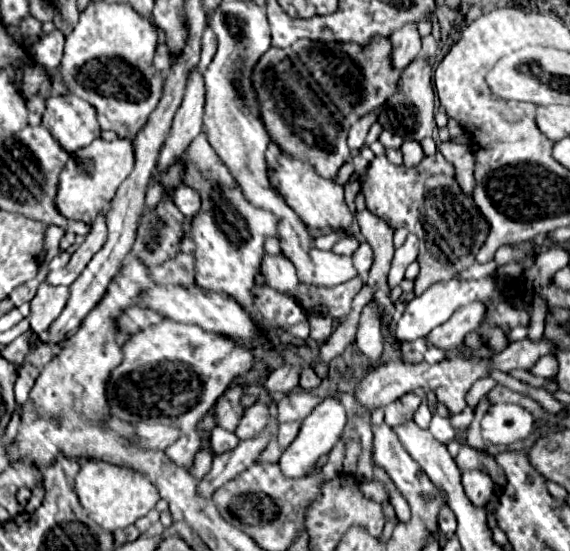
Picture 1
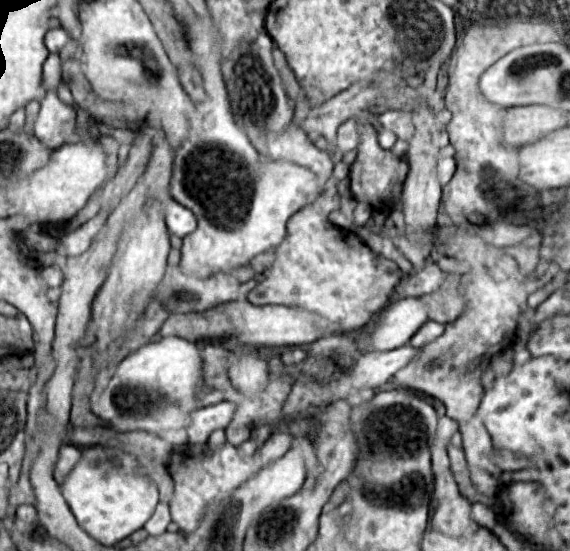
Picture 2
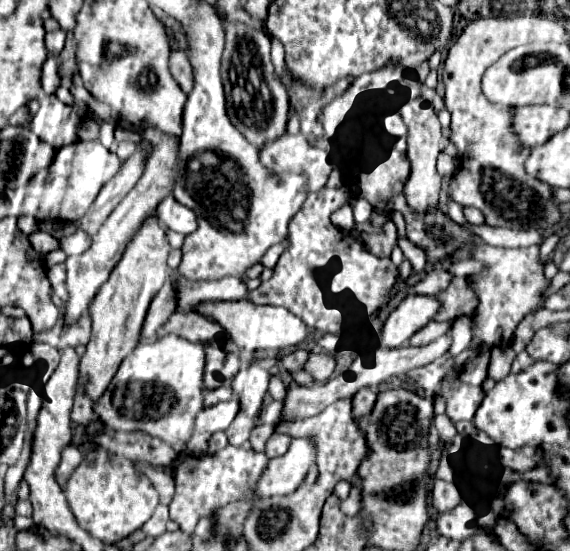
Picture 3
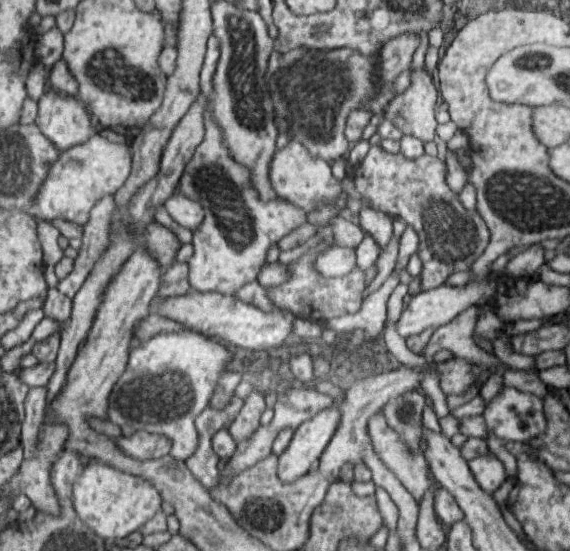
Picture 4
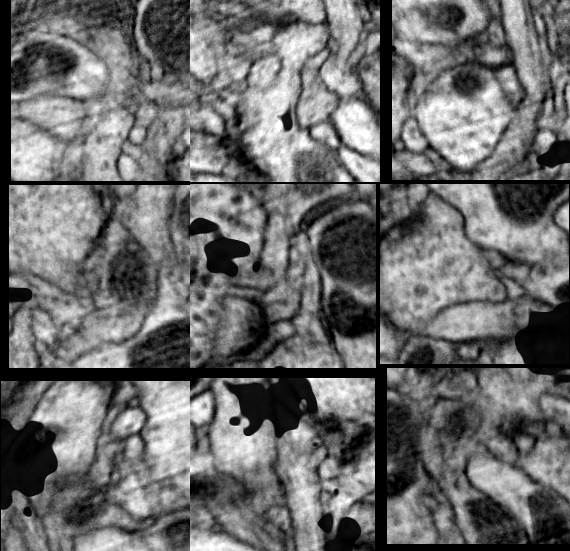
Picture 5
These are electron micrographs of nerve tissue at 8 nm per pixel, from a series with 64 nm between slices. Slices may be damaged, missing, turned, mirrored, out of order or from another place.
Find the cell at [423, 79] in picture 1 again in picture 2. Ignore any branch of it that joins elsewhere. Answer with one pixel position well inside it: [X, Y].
[422, 195]

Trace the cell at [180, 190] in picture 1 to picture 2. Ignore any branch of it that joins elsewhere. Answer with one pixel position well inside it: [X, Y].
[181, 222]

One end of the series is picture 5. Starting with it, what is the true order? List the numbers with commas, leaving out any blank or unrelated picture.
5, 2, 3, 4, 1

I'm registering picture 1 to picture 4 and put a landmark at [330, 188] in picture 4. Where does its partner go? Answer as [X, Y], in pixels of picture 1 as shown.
[330, 196]

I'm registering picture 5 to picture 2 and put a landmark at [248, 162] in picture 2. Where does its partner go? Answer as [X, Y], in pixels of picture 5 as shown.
[145, 344]

